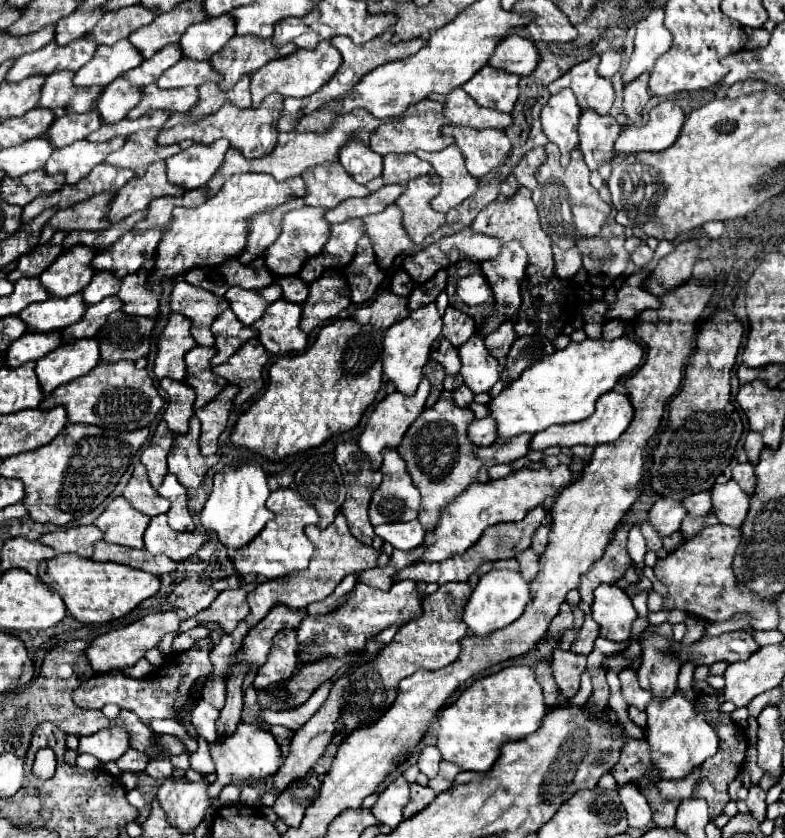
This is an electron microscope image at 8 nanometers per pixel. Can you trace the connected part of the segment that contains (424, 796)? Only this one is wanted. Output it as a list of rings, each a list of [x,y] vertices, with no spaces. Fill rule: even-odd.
[[[412,783],[412,791],[410,791],[410,801],[404,807],[404,817],[410,819],[412,815],[420,813],[424,807],[428,807],[434,801],[436,793],[430,787],[422,787],[418,783]]]

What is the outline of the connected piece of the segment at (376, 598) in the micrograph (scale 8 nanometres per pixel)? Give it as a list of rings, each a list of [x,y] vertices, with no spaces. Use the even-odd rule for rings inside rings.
[[[398,581],[390,591],[380,591],[368,585],[356,585],[348,603],[340,607],[340,611],[306,617],[298,627],[298,643],[300,643],[300,659],[302,663],[314,663],[326,657],[344,657],[356,651],[362,651],[366,641],[378,635],[380,631],[396,625],[402,627],[408,621],[422,615],[422,599],[418,595],[416,581]]]

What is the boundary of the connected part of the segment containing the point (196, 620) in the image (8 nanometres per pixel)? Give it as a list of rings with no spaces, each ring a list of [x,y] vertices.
[[[243,588],[222,591],[208,608],[196,616],[183,620],[179,631],[186,632],[199,624],[208,623],[216,623],[224,631],[232,631],[236,627],[236,621],[240,623],[244,615],[248,615],[247,594]]]

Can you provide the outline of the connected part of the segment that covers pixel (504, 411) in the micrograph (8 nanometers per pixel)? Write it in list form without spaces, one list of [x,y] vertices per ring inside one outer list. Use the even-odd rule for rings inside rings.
[[[620,337],[614,341],[602,341],[602,339],[584,339],[580,343],[570,343],[564,351],[556,351],[554,355],[544,357],[542,361],[536,361],[530,369],[522,373],[518,381],[514,381],[510,387],[506,387],[498,397],[490,401],[490,415],[498,423],[498,437],[516,437],[520,433],[538,433],[548,429],[550,425],[562,425],[562,423],[548,423],[548,421],[582,421],[588,419],[594,413],[594,403],[600,395],[614,389],[618,379],[628,377],[642,361],[644,347],[630,339]]]

